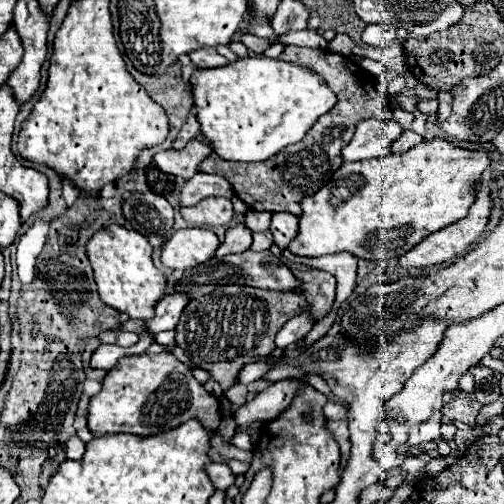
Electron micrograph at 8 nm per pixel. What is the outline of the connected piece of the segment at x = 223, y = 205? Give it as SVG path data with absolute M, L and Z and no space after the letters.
M203 199L197 205L191 207L183 207L181 215L187 223L191 225L207 225L207 227L215 227L215 225L229 225L229 221L233 219L233 205L229 199Z

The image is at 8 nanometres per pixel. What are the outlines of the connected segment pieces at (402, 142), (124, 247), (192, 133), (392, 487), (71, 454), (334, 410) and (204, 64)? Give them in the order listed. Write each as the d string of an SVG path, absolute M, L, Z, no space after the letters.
M403 131L403 133L401 133L401 137L393 143L393 147L391 147L391 149L393 149L395 153L405 153L405 151L407 151L407 149L411 149L413 145L417 145L419 141L423 141L423 137L421 137L421 135L417 135L415 131Z
M111 225L95 233L95 237L91 237L91 241L87 243L87 253L95 271L99 295L109 307L141 321L147 321L155 315L157 301L165 297L167 277L153 265L153 249L147 237L125 227Z
M189 113L185 125L179 131L179 139L173 143L173 149L183 149L183 145L189 143L191 139L199 139L199 133L201 133L201 127L197 123L197 117L195 113Z
M395 469L395 471L391 471L391 473L387 473L387 477L389 477L389 479L383 482L383 485L385 485L385 488L389 489L392 492L395 492L397 488L404 481L404 476L401 475L401 473L403 473L401 469Z
M71 437L65 443L65 455L67 459L79 459L85 453L85 443L79 437Z
M329 401L329 403L323 407L323 413L325 413L325 417L329 417L329 419L345 419L345 415L347 415L345 407L341 407L341 405L333 403L333 401Z
M199 49L195 53L189 53L191 61L201 67L201 69L213 69L213 67L223 67L229 61L225 57L221 57L215 49Z

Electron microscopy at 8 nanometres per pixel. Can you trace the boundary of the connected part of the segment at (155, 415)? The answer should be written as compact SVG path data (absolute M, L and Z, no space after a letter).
M143 353L119 359L119 363L107 373L101 393L91 397L89 403L89 431L95 437L109 433L149 437L179 427L189 419L201 421L205 429L215 433L221 417L217 397L207 393L205 387L195 381L189 367L173 353Z

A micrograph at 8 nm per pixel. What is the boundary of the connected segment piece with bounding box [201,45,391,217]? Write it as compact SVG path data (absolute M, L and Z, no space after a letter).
M285 45L283 53L279 55L279 61L295 63L319 73L325 79L325 83L331 87L331 91L337 93L337 99L339 99L337 105L331 109L331 113L323 115L307 131L303 141L289 145L287 149L279 151L275 157L269 157L267 161L239 165L233 161L223 161L215 157L215 153L211 153L211 157L203 161L201 171L225 177L233 185L235 195L253 211L269 211L269 213L285 211L299 217L301 197L307 197L319 191L331 179L331 173L335 173L335 169L339 169L339 165L343 163L341 149L351 141L357 123L369 117L387 121L391 119L391 107L385 99L385 93L379 93L377 89L377 77L363 71L349 57L343 57L331 51L321 51L321 49Z

